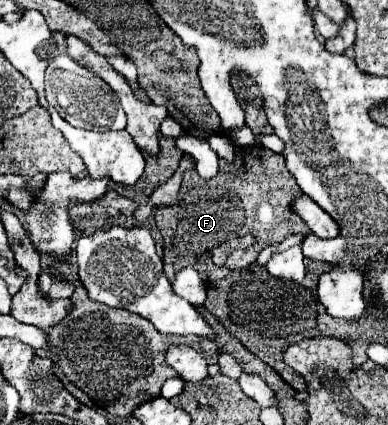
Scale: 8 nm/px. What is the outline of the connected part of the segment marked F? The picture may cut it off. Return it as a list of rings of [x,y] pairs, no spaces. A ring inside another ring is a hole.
[[[258,142],[252,144],[252,146],[236,148],[236,160],[232,164],[226,164],[224,160],[220,160],[218,176],[212,178],[212,180],[202,180],[196,174],[196,170],[190,170],[184,176],[184,184],[180,188],[178,202],[172,204],[172,206],[158,206],[156,214],[154,214],[156,226],[160,228],[160,234],[164,238],[164,258],[162,260],[164,260],[164,274],[166,274],[166,278],[172,282],[182,268],[192,266],[192,268],[196,268],[196,272],[200,274],[200,278],[204,282],[214,282],[214,280],[224,278],[230,270],[248,268],[256,260],[258,252],[264,246],[270,244],[270,238],[280,238],[280,242],[282,242],[290,234],[308,236],[310,234],[308,226],[304,224],[304,220],[292,208],[294,200],[300,198],[300,196],[302,196],[302,190],[298,188],[294,176],[286,170],[284,158],[274,154],[274,152],[270,152],[270,150],[266,150]],[[236,234],[252,234],[256,238],[256,242],[248,250],[238,250],[236,254],[232,254],[226,266],[222,266],[222,268],[216,266],[212,262],[212,250],[218,244],[222,244],[224,240],[236,238]]]

